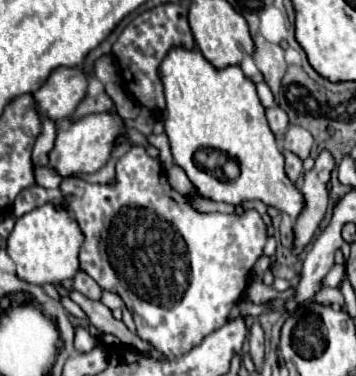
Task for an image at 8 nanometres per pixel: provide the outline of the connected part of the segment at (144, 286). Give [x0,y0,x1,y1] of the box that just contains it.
[61,145,265,359]

